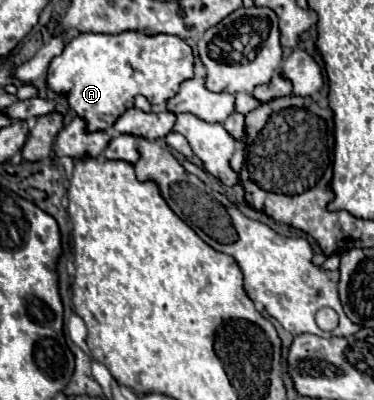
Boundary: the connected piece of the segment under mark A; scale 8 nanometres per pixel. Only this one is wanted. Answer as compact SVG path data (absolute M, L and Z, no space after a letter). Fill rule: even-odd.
M122 32L116 36L72 36L62 54L52 58L46 84L52 92L66 96L70 110L74 110L86 122L88 132L96 132L112 128L118 114L134 108L134 98L138 94L148 98L150 104L162 104L170 100L188 78L194 78L194 56L192 48L184 40L168 34L150 38L138 32Z

